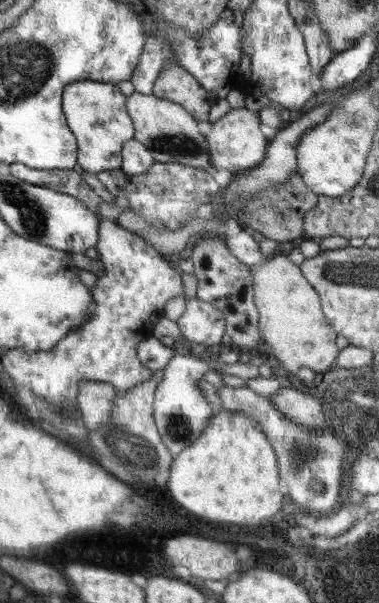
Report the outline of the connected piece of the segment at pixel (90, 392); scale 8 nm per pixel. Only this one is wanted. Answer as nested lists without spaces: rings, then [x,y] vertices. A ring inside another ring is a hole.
[[[84,380],[78,396],[78,411],[89,431],[111,423],[112,400],[117,394],[115,387],[107,382]]]

